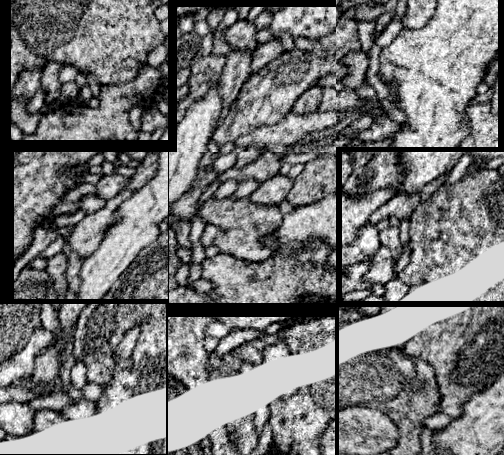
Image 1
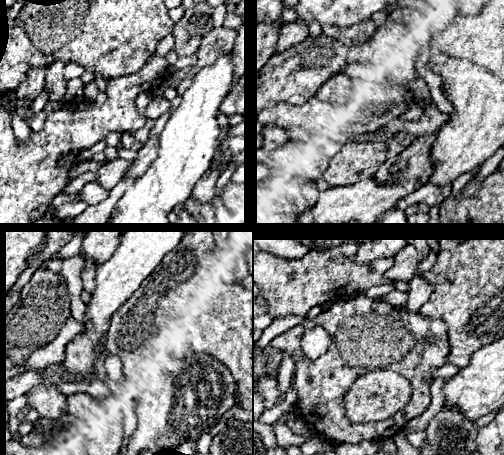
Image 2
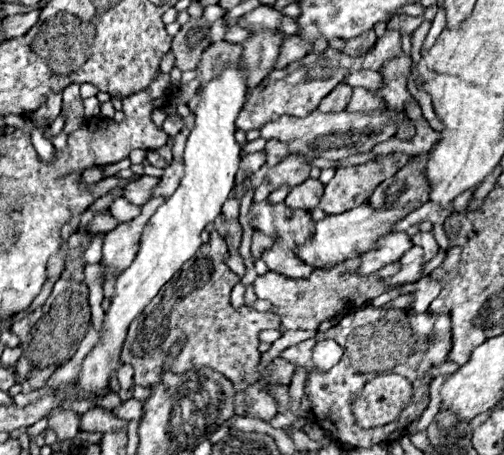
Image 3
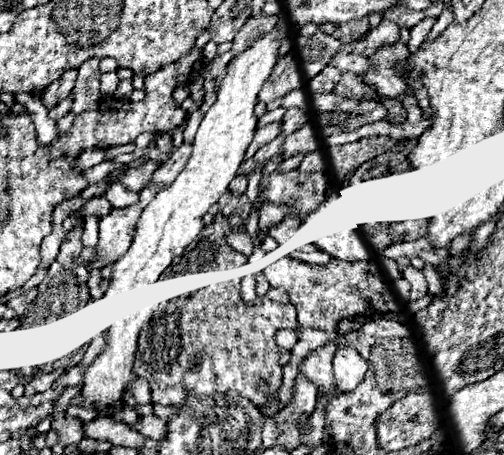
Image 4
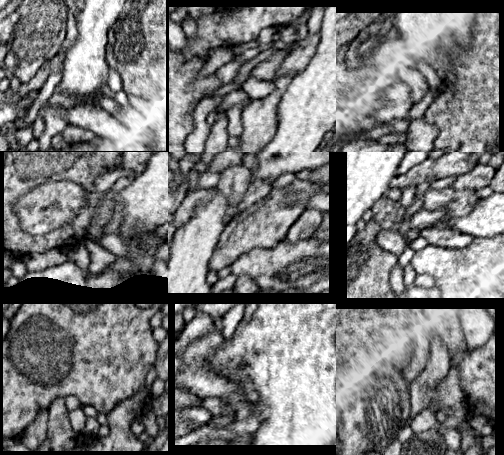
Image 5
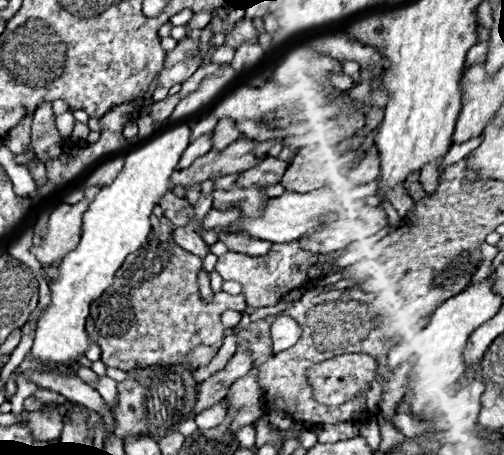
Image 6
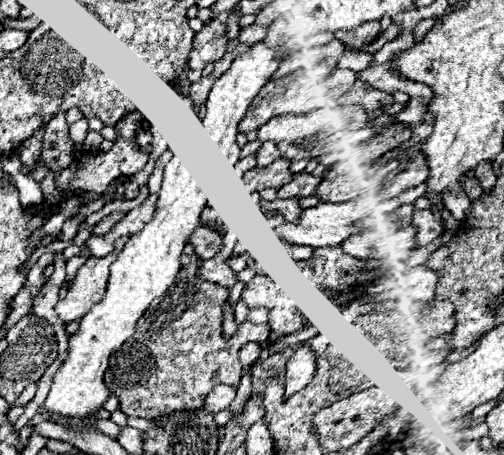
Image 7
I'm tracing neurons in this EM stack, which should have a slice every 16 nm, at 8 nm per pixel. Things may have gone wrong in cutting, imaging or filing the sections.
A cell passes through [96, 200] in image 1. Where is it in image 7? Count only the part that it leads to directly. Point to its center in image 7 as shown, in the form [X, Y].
[100, 249]

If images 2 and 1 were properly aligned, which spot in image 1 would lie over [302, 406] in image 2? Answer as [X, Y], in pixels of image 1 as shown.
[275, 448]

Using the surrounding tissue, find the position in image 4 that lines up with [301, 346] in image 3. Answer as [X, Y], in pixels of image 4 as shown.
[322, 355]

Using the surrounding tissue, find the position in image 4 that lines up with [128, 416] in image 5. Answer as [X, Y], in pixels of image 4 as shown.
[171, 80]

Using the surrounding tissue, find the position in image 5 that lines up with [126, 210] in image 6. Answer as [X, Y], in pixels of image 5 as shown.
[322, 91]

